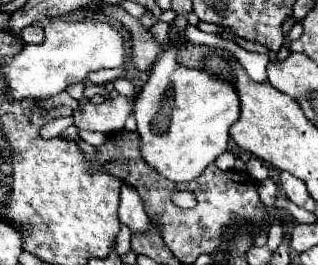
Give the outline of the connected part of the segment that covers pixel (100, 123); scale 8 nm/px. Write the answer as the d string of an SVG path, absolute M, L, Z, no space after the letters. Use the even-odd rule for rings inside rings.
M114 97L112 101L104 101L100 105L94 105L86 101L78 111L74 112L74 123L78 129L86 131L100 131L100 133L112 133L124 129L126 117L132 113L132 105L128 97Z

